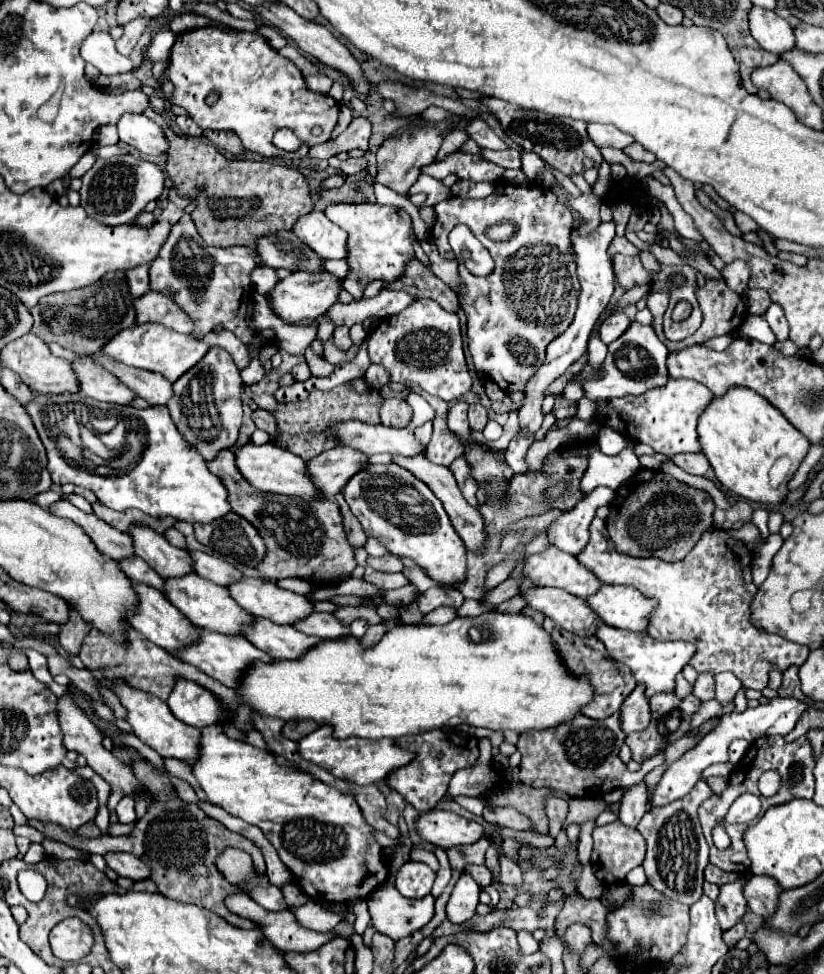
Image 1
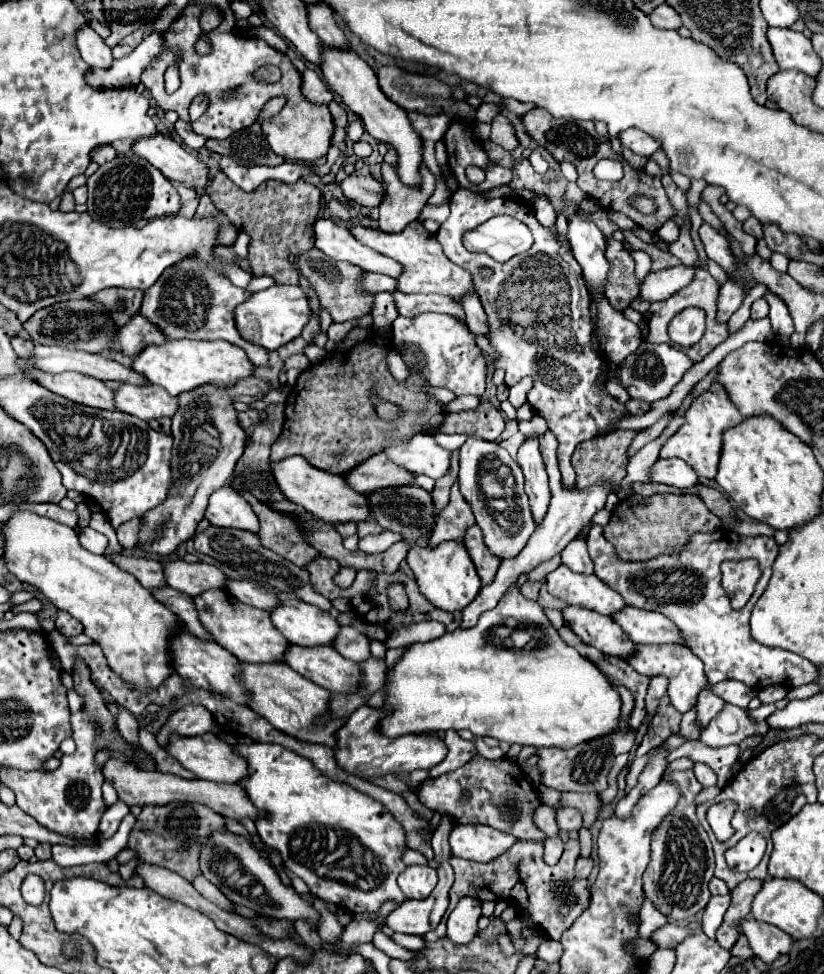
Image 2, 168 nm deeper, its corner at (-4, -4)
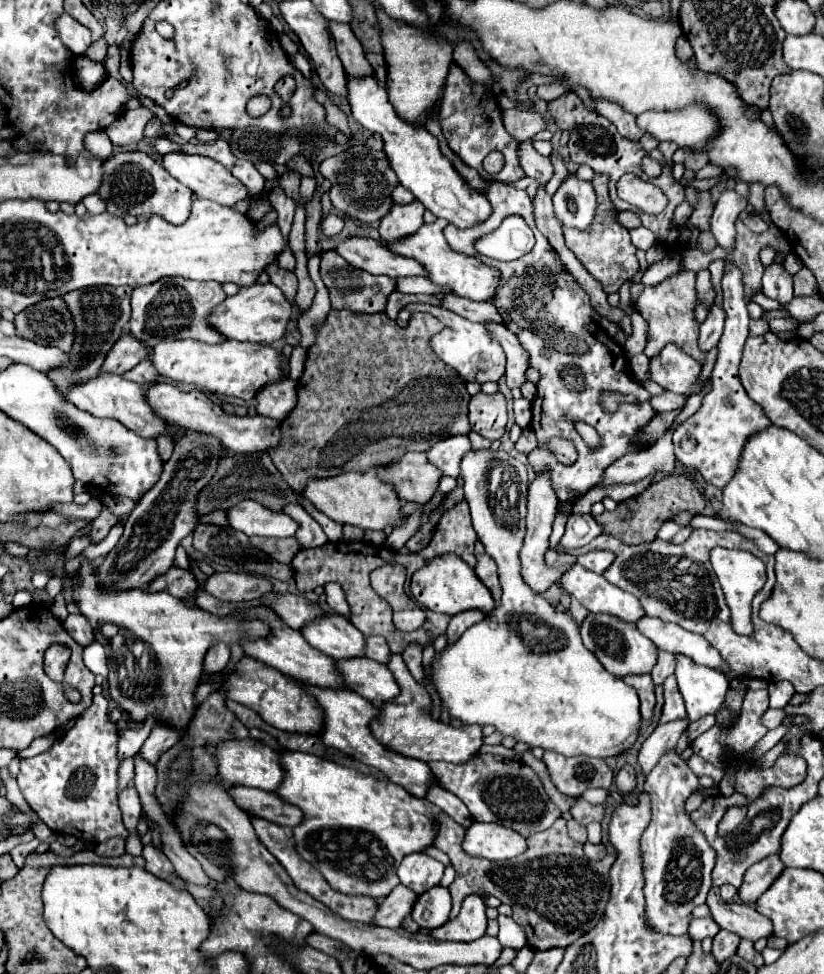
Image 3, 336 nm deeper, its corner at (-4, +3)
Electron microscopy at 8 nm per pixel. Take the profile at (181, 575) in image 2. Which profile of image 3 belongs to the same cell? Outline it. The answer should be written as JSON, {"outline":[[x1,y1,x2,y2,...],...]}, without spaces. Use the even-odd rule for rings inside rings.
{"outline":[[215,573,207,579,205,591,223,601,251,601,273,593,273,585,265,577,245,573]]}

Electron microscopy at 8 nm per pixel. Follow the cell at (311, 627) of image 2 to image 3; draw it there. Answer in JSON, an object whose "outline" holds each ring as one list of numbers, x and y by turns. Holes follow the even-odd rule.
{"outline":[[325,615,323,621,309,623,301,633,311,647,337,661,365,657,365,635,341,615]]}

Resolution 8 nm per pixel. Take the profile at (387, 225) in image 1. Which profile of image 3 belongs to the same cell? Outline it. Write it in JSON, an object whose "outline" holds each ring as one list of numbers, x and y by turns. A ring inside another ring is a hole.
{"outline":[[437,219,431,225,423,225,415,235,399,239,393,243,385,243,389,249,393,249,395,253,403,255,403,257,411,257,415,261,419,261,427,271,429,271,429,279,437,285,449,285,453,289,455,295,471,299,471,301,493,301,497,287,499,287,499,271,495,267,489,267,485,263,481,263,475,257,469,257,465,253,455,253,445,237,443,237,443,229,445,229,447,221]]}

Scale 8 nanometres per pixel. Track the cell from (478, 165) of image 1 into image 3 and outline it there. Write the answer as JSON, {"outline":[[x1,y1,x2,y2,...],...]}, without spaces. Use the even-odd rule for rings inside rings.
{"outline":[[453,63,449,69,449,77,447,77,447,87,445,87,445,95,441,101,441,109,439,109,439,123,441,123,441,131,449,143,449,147,473,169,477,169,481,173,481,177,485,181,501,181,501,183,515,183,519,179,525,177,521,165,519,165,519,141,515,141,503,127,503,113,499,109,497,97,485,89,485,85,475,83,467,77,467,73],[491,151,501,151,505,155,505,167,495,173,489,175,483,169,483,159,491,153]]}

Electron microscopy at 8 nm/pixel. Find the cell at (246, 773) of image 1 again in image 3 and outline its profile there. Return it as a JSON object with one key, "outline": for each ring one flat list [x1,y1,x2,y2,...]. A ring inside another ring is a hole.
{"outline":[[285,751,281,753,281,761,285,779,277,795,303,811,303,823,293,829,297,851,305,861,309,861,323,873,323,877,335,891,345,895,369,895,383,901,391,893,391,889,399,885,397,867,403,857,415,851,425,851,433,845,433,839,437,835,437,817,441,815,441,809,431,801,417,799,401,785,395,785,387,779,365,775,357,769,337,765,323,757,299,751]]}

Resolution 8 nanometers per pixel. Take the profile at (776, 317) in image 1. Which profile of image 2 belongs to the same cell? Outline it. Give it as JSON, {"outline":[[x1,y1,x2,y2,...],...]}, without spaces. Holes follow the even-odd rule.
{"outline":[[765,294,765,300,769,302,771,306,771,312,769,312,769,318,771,318,771,328,777,336,791,336,795,330,793,330,793,320,789,316,789,310,785,306,785,302,781,298,777,298,775,294]]}

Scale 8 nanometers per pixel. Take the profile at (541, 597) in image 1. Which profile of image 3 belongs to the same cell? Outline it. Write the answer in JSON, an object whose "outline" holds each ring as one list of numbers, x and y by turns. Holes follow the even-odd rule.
{"outline":[[591,613,583,625,581,625,581,637,585,647,601,661,601,665,615,677,627,677,627,675,643,675,651,673,657,661,659,649,653,645,651,639,639,633,635,623,627,623,615,615,603,615,603,613]]}

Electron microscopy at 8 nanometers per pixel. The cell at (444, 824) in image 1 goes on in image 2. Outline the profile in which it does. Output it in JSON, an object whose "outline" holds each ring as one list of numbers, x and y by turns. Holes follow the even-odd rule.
{"outline":[[455,824,449,834,451,854,477,862,489,862,497,858,515,842,515,836,481,824]]}

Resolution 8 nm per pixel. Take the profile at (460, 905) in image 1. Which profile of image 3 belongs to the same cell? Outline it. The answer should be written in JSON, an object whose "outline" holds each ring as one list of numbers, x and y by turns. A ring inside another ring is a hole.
{"outline":[[469,895,463,901,461,913,447,921,445,925,433,929,433,937,441,941,475,941,485,935,487,917,485,917,485,903,479,895]]}

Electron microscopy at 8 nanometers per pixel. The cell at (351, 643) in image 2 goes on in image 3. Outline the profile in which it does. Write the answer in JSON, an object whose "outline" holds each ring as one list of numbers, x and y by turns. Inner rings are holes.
{"outline":[[371,635,367,637,367,657,377,661,377,663,387,663,389,657,391,657,391,649,387,645,387,641,383,637,377,637,377,635]]}

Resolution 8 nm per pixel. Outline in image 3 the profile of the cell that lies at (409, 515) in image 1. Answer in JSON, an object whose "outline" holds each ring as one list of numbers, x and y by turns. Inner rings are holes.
{"outline":[[455,555,435,557,423,569,419,569,411,579,411,593,419,605,445,615,457,615,469,609,481,609,485,615,489,615,491,609,495,609,491,591,487,591,487,587,479,581,475,571]]}

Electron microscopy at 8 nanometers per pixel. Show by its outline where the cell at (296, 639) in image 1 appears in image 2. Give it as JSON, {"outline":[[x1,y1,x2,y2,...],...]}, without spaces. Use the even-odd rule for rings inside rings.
{"outline":[[291,644,283,662,329,692,351,692,361,682,359,664,343,658,335,648,299,648,299,644]]}

